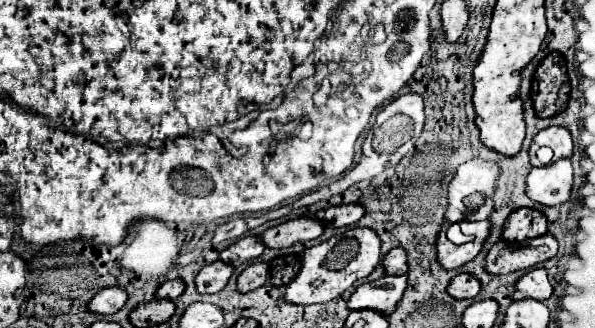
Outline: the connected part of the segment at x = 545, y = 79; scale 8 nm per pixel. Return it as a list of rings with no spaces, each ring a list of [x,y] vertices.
[[[549,53],[535,69],[531,81],[531,101],[539,117],[553,117],[565,111],[569,101],[569,77],[561,53]]]

